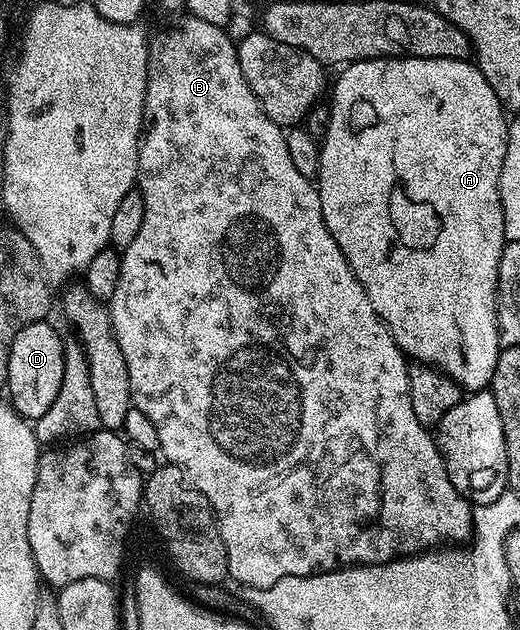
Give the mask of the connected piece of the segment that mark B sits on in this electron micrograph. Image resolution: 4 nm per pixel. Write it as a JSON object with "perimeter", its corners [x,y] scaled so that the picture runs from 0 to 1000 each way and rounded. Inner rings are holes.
{"perimeter":[[[369,25],[358,27],[358,35],[342,48],[325,48],[310,62],[292,68],[287,83],[287,119],[283,121],[283,146],[279,148],[279,198],[271,208],[271,227],[263,243],[262,300],[275,311],[275,357],[260,381],[233,403],[233,430],[229,452],[221,456],[221,470],[206,481],[210,506],[217,516],[217,532],[229,546],[229,559],[237,559],[237,571],[244,571],[244,597],[252,603],[252,629],[256,649],[275,654],[290,673],[298,673],[298,686],[306,686],[306,714],[315,732],[329,740],[342,740],[363,757],[363,767],[406,800],[417,819],[417,832],[425,837],[425,856],[437,876],[440,917],[456,922],[458,932],[521,933],[521,927],[537,927],[552,914],[598,914],[627,911],[667,898],[719,898],[731,892],[754,892],[760,886],[783,886],[788,879],[815,879],[819,873],[854,868],[858,863],[894,863],[910,852],[910,803],[867,768],[860,756],[860,743],[840,716],[840,697],[798,660],[798,648],[790,648],[790,622],[787,621],[787,583],[771,554],[760,546],[752,527],[737,514],[737,508],[713,489],[706,476],[706,463],[698,463],[698,451],[675,432],[652,387],[644,387],[644,375],[629,368],[629,356],[621,349],[617,313],[608,294],[590,279],[581,279],[560,260],[560,248],[552,241],[548,206],[515,187],[456,100],[456,75],[442,60],[433,41],[402,38],[394,32]]]}

